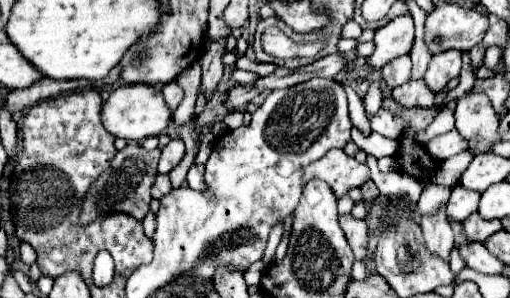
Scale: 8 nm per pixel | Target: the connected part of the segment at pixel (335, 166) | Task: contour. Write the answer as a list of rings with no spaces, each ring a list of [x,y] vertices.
[[[333,148],[323,158],[311,162],[305,168],[303,182],[309,182],[313,178],[327,182],[335,196],[341,198],[349,188],[363,186],[369,180],[369,168],[347,156],[341,148]]]

